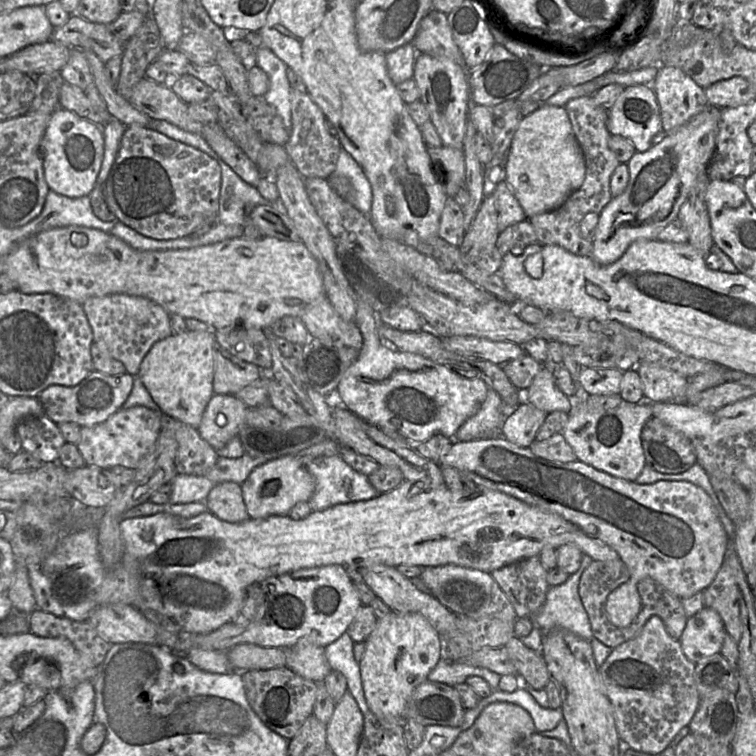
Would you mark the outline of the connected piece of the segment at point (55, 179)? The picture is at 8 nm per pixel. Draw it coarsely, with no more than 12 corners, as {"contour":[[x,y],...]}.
{"contour":[[58,108],[41,142],[49,190],[88,196],[102,126]]}

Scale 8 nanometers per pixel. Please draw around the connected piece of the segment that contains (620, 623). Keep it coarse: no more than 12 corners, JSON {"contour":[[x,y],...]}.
{"contour":[[639,580],[614,589],[606,600],[610,622],[628,627],[637,617],[641,600]]}

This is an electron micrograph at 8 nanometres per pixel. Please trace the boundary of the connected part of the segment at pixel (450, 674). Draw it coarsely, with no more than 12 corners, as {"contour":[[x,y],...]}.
{"contour":[[442,657],[427,680],[455,687],[482,678],[494,691],[501,675]]}

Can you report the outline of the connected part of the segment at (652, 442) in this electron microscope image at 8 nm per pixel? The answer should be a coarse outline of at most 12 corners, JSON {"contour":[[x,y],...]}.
{"contour":[[656,417],[641,430],[645,465],[678,474],[691,441]]}

